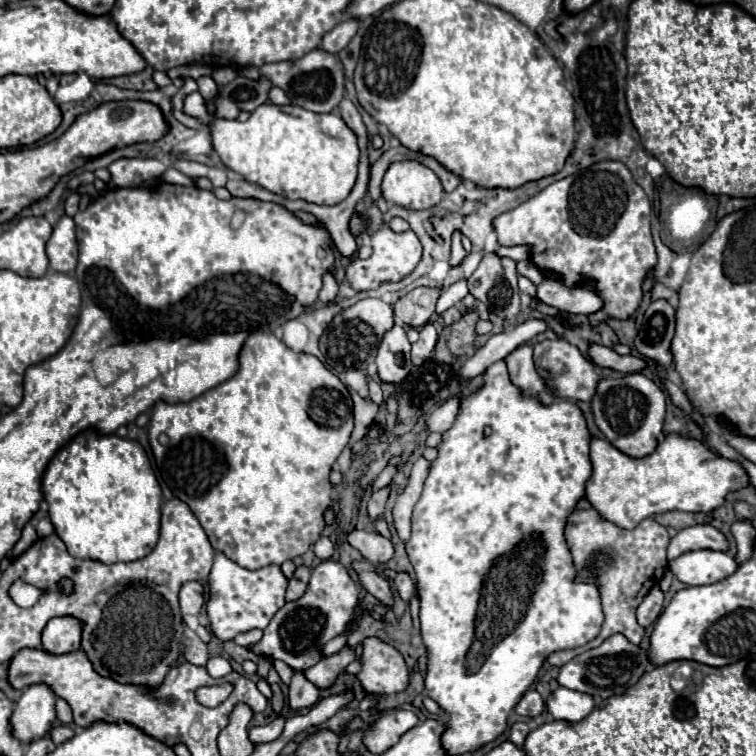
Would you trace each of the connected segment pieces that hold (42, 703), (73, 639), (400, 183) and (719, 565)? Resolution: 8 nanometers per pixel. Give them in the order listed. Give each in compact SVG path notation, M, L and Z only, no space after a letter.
M48 685L26 687L10 717L12 735L26 745L42 739L56 721L54 701L56 697Z
M54 617L42 631L42 649L52 655L64 655L78 651L80 645L80 621L74 617Z
M396 161L382 179L382 195L392 205L422 211L438 205L444 189L434 171L418 161Z
M710 549L690 551L670 563L670 571L686 585L712 585L728 579L738 571L738 563L730 553L718 553Z

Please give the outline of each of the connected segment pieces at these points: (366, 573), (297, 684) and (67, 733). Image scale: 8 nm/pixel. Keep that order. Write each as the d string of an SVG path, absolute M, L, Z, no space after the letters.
M354 561L354 571L358 573L358 577L362 579L364 589L374 595L380 603L384 603L386 607L394 605L394 591L390 587L390 583L386 581L386 577L378 575L370 563L366 561Z
M296 673L292 677L290 683L290 693L288 693L288 701L290 701L290 709L294 713L298 713L300 709L310 709L312 705L316 705L320 701L320 691L310 685L310 681L306 681L304 673Z
M60 725L60 727L56 727L56 729L52 731L52 741L54 741L56 745L62 745L62 743L66 743L70 737L74 737L74 735L76 735L76 731L74 731L72 727Z

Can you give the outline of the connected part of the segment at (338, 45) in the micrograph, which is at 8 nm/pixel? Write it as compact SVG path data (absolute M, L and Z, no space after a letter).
M344 19L342 23L338 23L330 33L326 33L326 37L322 39L322 49L326 49L328 53L340 53L356 35L360 27L360 19Z

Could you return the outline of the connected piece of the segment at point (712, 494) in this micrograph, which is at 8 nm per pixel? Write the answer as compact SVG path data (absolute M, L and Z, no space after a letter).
M668 435L656 451L642 459L632 459L614 449L606 439L590 439L592 477L586 483L586 499L600 513L600 519L622 529L634 529L642 519L666 511L714 511L732 489L748 483L744 469L728 459L716 457L706 445L680 435Z

